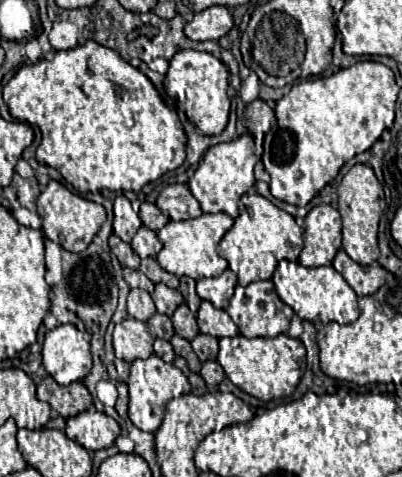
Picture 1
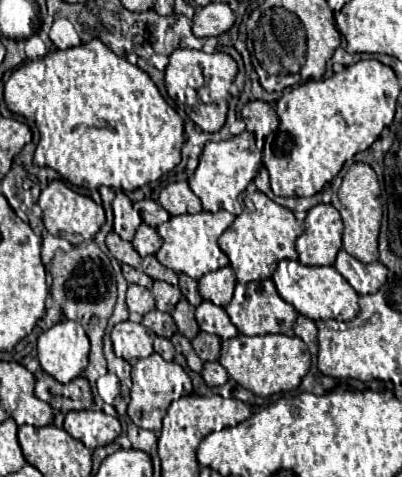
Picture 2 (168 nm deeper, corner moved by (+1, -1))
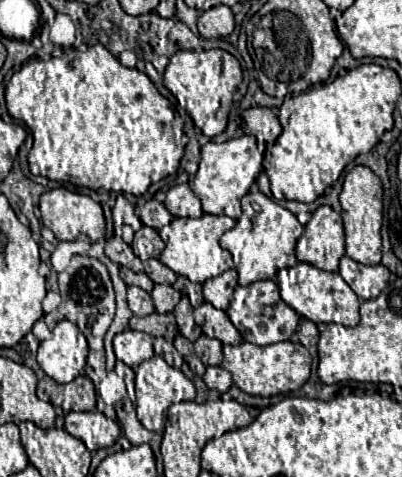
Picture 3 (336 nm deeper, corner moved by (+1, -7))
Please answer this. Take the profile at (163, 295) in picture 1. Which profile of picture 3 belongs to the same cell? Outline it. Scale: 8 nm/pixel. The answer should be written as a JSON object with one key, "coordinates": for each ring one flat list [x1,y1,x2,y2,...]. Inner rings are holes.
{"coordinates":[[155,285,155,289,151,291,151,297,157,313,171,313,173,307,179,303,181,293,175,291,171,285]]}

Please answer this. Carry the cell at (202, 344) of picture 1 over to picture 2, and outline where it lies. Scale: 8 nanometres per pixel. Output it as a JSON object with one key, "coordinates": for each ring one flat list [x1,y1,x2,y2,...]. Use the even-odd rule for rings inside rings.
{"coordinates":[[199,333,195,339,191,339,191,345,195,349,195,353,203,359,203,361,217,361,219,359,219,351,221,351,221,339,217,335,211,333]]}

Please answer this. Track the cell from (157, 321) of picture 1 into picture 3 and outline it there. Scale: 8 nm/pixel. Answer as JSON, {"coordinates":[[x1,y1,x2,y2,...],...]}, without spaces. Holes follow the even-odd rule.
{"coordinates":[[151,313,147,317,131,317,129,327,135,331,149,333,151,337,165,337,167,341,173,341,177,335,177,323,173,313]]}

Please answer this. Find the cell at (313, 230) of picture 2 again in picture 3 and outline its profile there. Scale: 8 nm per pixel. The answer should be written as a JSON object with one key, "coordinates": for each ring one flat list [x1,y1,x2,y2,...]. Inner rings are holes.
{"coordinates":[[323,205,305,225,305,233,297,241,297,259,311,263,323,271,337,271,339,259,345,255,343,221,337,211]]}

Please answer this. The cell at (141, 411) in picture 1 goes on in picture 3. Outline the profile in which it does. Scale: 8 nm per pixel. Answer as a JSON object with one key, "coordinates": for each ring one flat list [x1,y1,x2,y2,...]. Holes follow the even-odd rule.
{"coordinates":[[155,355,141,363,135,371,135,391,137,391,137,417,145,429,161,433,167,423,167,409,177,401,187,401,195,397,193,383,175,367,167,365,163,357]]}

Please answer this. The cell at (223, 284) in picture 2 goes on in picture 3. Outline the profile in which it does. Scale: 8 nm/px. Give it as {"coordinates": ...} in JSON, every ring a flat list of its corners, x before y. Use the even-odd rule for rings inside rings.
{"coordinates":[[229,269,229,271,225,271,225,273,203,283,203,297,215,309,225,311,225,309,229,309,235,287,237,287,237,271]]}

